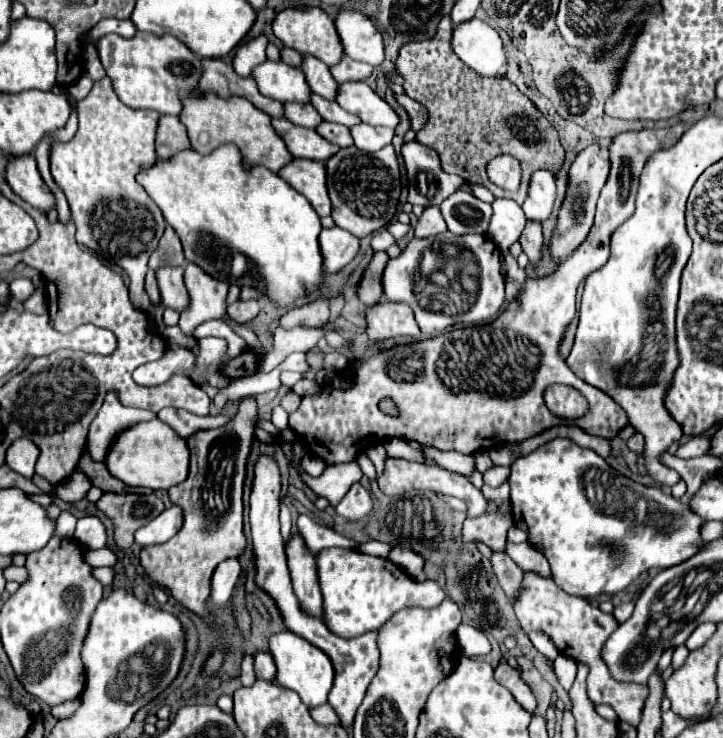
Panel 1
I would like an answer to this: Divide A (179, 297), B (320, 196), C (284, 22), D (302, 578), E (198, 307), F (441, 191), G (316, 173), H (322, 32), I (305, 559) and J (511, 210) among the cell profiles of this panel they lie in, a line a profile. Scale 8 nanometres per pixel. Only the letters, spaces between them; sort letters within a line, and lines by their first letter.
A
B G
C H
D I
E
F
J

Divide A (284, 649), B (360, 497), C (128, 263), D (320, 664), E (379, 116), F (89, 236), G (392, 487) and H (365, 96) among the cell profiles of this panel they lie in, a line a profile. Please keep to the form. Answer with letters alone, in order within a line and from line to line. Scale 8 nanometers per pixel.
A D
B
C F
E H
G

